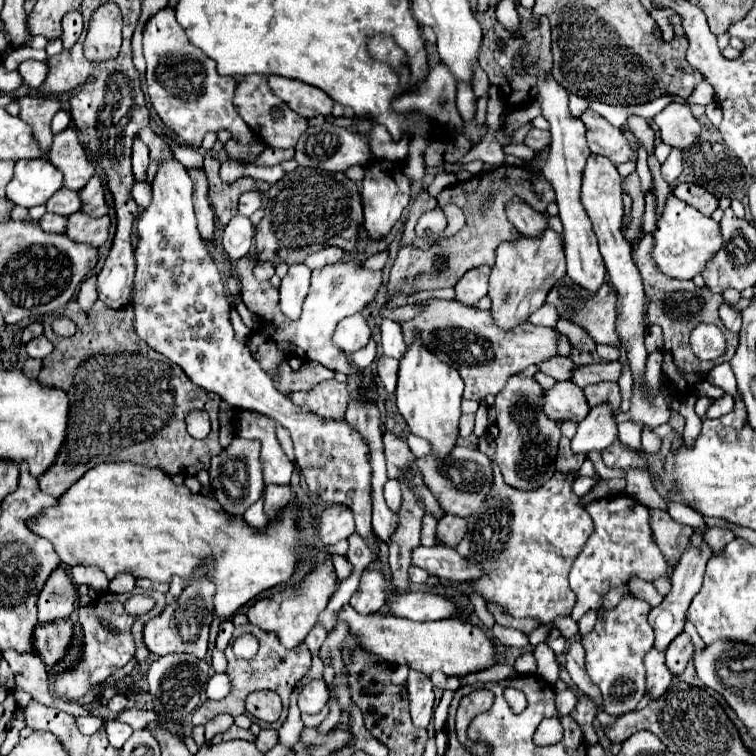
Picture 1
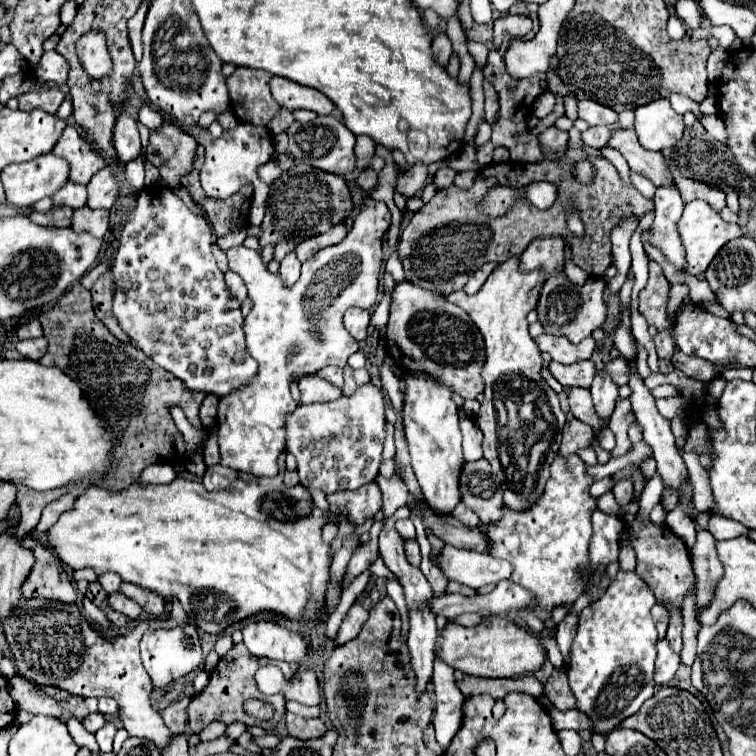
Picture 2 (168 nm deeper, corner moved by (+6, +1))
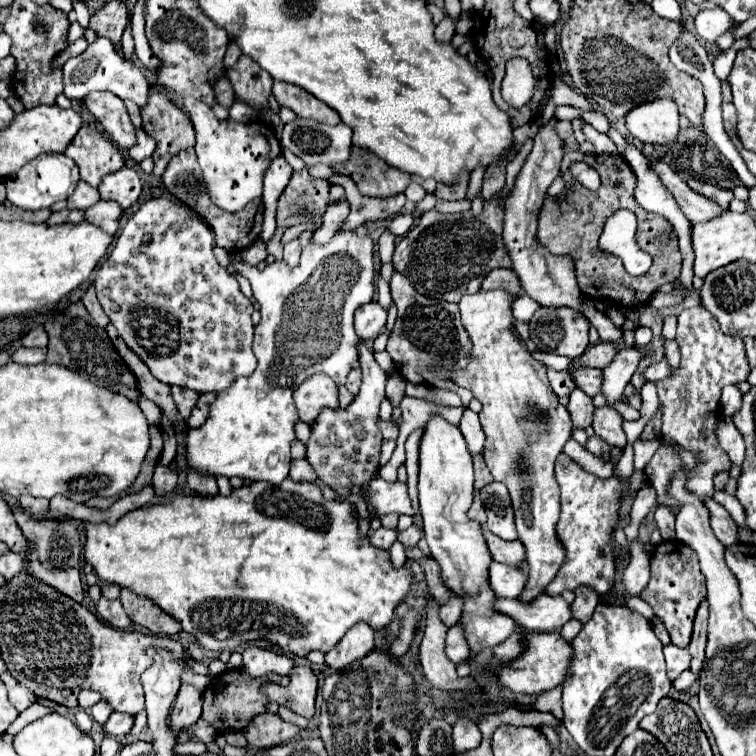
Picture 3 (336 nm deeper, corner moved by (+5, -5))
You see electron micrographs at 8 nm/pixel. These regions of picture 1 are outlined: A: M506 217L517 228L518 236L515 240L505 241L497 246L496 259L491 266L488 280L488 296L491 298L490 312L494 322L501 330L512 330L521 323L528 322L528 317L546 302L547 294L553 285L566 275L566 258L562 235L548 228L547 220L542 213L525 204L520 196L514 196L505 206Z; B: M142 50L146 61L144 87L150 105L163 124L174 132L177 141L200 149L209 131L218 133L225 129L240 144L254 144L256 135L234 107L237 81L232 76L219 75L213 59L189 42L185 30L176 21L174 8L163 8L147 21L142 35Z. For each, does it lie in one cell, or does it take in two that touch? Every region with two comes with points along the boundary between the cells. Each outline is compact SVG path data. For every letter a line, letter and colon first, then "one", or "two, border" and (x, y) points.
A: two, border (547, 228), (539, 235), (519, 235)
B: one

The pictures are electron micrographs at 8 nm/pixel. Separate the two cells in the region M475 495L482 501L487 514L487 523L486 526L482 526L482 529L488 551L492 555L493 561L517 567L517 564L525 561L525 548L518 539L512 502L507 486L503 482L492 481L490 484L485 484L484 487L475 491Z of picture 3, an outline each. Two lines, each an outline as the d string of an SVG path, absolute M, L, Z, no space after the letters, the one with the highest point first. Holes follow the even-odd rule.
M492 481L475 491L480 498L487 514L487 531L502 538L504 541L518 539L515 528L512 502L503 482Z
M482 526L484 539L486 540L488 551L493 557L493 561L517 567L517 564L525 561L525 548L519 539L514 541L504 541L487 531L486 526Z

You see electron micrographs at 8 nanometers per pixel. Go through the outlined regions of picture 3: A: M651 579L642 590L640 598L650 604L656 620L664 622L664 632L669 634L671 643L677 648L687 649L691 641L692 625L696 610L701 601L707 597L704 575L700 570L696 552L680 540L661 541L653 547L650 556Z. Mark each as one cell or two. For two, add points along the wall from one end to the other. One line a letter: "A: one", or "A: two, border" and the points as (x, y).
A: one

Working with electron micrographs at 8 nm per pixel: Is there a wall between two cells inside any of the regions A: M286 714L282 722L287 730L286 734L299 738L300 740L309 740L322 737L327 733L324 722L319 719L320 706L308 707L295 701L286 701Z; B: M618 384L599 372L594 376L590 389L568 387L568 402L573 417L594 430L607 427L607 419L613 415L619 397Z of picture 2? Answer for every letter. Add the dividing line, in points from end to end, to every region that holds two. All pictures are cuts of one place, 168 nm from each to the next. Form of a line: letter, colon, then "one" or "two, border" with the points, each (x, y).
A: two, border (286, 712), (290, 711), (307, 718), (317, 717)
B: two, border (590, 389), (591, 401), (595, 411), (606, 420)

